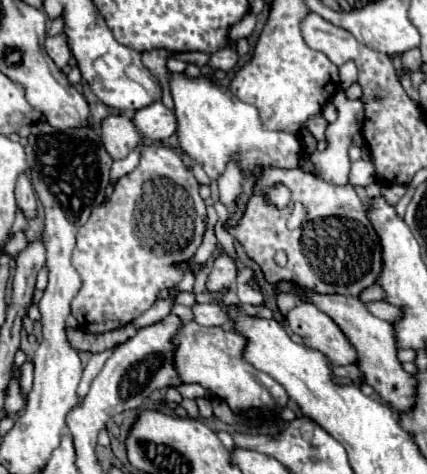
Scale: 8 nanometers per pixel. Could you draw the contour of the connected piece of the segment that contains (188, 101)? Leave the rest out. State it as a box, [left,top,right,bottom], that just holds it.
[170,73,302,179]

